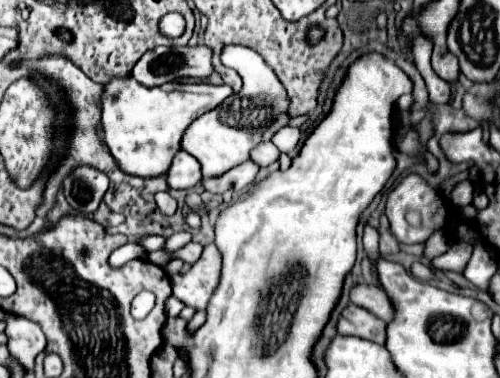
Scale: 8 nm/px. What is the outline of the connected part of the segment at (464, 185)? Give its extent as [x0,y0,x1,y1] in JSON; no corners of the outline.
[450,180,474,207]

